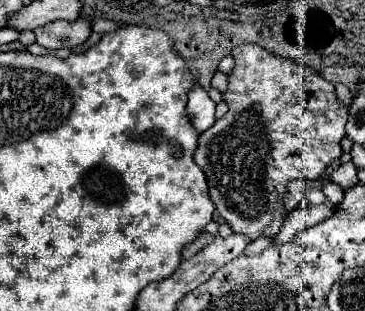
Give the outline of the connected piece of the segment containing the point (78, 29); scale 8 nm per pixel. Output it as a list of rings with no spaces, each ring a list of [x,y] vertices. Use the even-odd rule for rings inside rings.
[[[76,19],[76,21],[52,21],[44,27],[38,27],[36,31],[36,43],[48,49],[60,49],[60,47],[78,47],[86,43],[86,39],[92,33],[92,25],[88,19]]]

